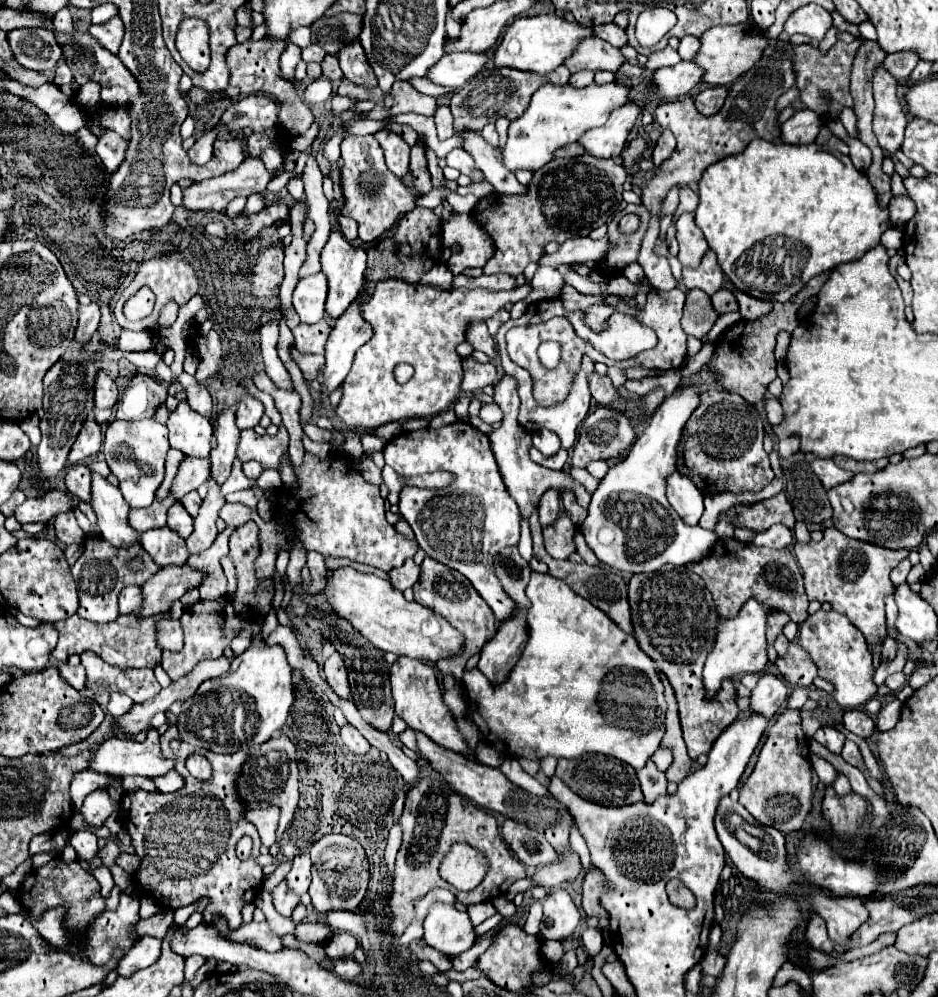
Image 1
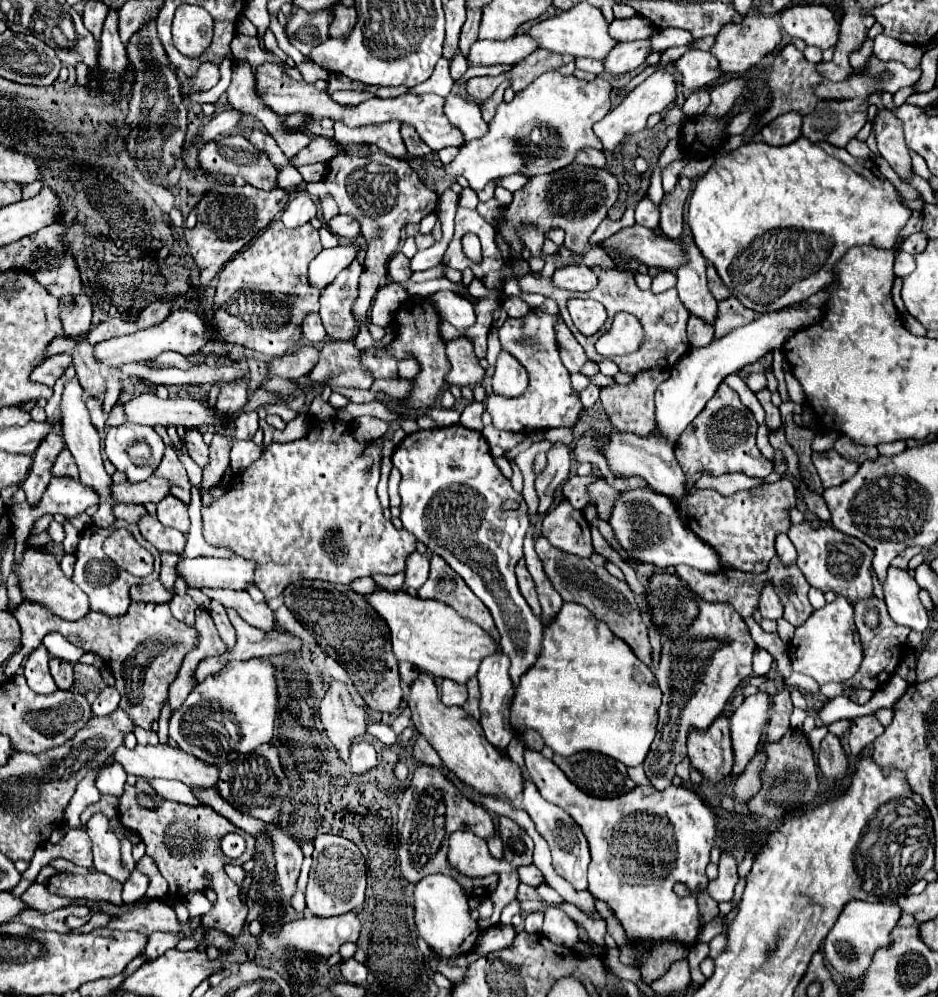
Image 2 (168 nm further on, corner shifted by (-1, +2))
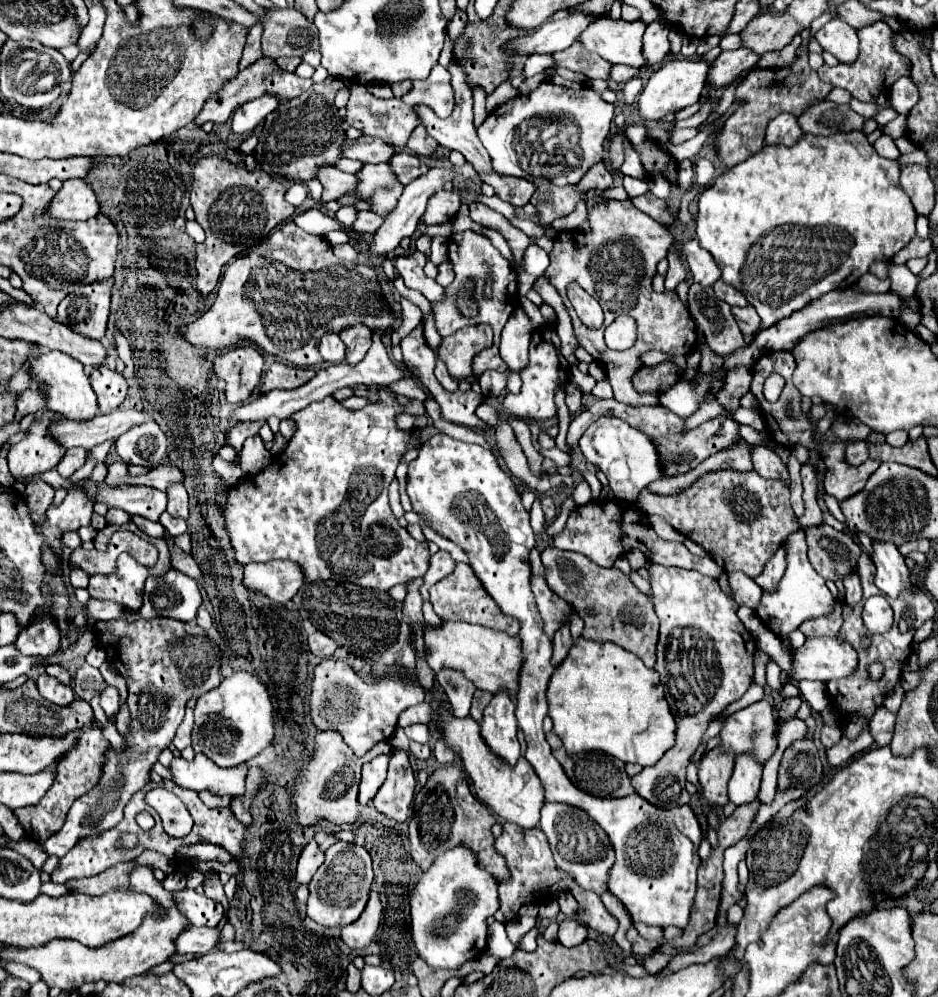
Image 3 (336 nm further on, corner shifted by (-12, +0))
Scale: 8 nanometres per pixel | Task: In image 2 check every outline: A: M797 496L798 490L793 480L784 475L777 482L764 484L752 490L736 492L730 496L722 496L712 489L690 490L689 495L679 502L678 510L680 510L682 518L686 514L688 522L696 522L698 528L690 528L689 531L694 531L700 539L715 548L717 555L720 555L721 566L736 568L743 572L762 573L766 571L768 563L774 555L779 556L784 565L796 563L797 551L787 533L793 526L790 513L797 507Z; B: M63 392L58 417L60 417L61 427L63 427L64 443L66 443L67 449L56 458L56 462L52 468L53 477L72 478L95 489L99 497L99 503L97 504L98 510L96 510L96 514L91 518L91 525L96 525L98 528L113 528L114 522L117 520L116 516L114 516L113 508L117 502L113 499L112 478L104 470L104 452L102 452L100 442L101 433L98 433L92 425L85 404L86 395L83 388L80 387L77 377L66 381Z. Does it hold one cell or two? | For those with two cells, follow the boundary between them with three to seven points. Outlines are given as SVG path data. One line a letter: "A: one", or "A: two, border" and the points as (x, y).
A: two, border (786, 533), (781, 532), (774, 538), (774, 549), (777, 554)
B: two, border (67, 448), (77, 466), (79, 479)

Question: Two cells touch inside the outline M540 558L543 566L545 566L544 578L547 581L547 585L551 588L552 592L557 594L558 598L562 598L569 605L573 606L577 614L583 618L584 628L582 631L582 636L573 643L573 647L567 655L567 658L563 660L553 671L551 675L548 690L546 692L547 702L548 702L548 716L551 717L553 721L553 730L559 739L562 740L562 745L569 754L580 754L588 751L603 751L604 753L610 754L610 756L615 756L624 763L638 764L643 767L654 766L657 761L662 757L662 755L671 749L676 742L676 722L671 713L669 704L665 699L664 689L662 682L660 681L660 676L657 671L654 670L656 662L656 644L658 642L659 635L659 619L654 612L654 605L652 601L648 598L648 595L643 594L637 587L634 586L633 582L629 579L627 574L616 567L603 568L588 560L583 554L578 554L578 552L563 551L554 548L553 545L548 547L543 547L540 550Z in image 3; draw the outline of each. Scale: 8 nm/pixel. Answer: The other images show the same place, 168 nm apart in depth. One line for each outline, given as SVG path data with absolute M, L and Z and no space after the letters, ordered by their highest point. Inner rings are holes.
M553 545L541 548L540 556L545 566L544 578L551 591L573 606L583 618L582 637L593 642L617 644L622 650L638 656L647 668L654 669L659 619L648 595L637 589L627 574L616 567L599 567L583 554L559 550Z
M579 637L567 658L554 669L546 695L548 716L553 721L552 731L562 740L569 754L603 751L624 763L651 767L675 745L677 726L665 699L659 673L647 668L635 654L612 642L593 642Z

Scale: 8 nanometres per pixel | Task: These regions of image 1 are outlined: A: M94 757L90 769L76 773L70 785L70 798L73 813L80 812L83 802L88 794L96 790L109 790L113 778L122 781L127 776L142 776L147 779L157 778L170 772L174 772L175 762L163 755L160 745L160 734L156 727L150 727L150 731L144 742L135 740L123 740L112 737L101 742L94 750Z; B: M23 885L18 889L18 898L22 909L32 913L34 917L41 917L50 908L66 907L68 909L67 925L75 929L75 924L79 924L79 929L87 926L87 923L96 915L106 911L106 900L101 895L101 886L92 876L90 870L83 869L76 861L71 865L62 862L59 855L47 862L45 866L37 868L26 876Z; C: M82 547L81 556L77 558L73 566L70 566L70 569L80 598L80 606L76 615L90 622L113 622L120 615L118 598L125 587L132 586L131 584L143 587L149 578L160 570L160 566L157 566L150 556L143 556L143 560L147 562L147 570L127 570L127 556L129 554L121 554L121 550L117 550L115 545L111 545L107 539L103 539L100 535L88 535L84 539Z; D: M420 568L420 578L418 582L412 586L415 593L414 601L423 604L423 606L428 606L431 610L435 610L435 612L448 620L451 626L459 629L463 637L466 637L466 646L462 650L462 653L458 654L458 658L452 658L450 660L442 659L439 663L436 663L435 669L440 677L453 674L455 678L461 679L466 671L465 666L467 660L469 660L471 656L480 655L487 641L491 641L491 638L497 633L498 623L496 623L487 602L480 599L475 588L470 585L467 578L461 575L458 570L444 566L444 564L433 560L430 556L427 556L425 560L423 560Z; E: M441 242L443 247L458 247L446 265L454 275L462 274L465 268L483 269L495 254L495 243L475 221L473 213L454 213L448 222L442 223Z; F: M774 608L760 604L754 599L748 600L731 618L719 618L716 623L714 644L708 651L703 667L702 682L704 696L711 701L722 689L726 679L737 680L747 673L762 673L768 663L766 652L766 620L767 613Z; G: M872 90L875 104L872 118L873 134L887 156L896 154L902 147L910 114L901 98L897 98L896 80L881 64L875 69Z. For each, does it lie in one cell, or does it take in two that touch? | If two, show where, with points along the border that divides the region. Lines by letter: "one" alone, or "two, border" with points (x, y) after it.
A: two, border (90, 769), (113, 773), (121, 778)
B: one
C: one
D: one
E: one
F: one
G: one

